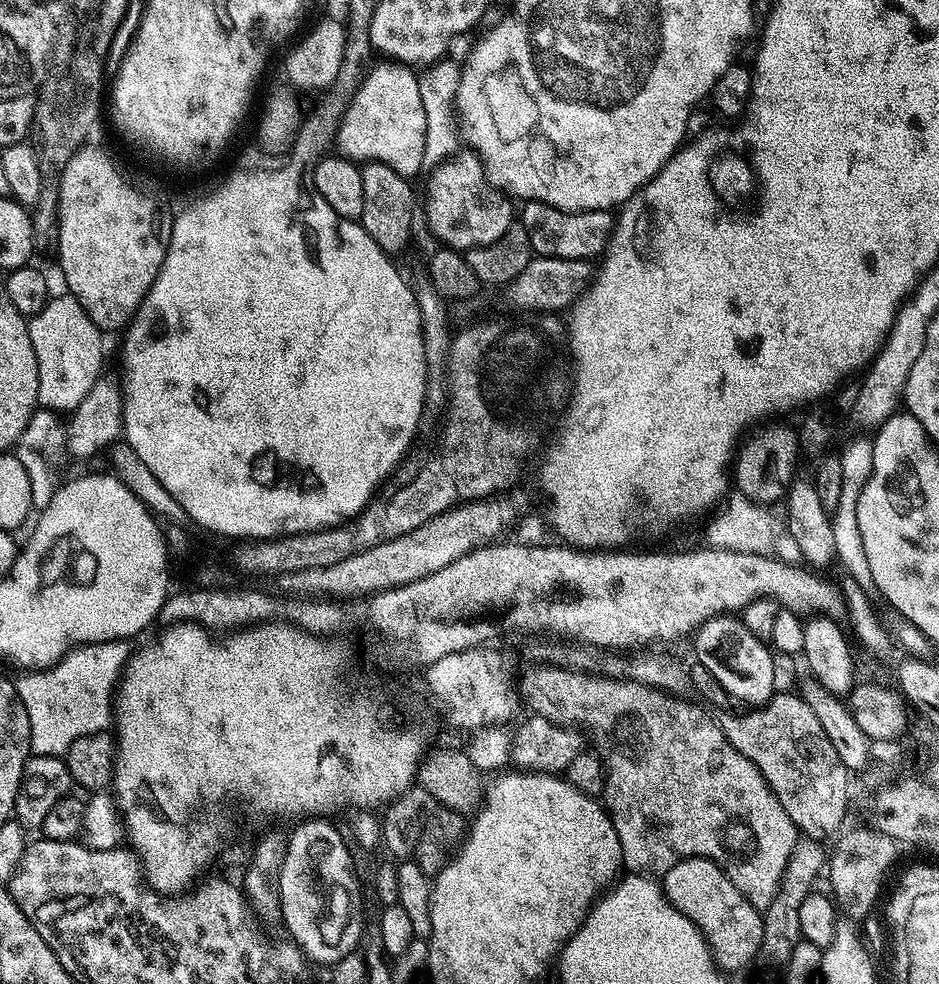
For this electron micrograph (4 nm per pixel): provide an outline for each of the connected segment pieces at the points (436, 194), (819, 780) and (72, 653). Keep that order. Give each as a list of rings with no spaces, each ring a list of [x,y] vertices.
[[[457,150],[434,171],[428,190],[428,224],[441,245],[467,250],[486,246],[513,224],[512,204],[507,192],[488,180],[488,174],[479,156],[471,150]]]
[[[782,692],[773,695],[768,703],[753,707],[751,710],[720,712],[718,723],[726,734],[730,746],[734,746],[738,754],[750,758],[750,762],[758,766],[770,790],[778,798],[778,802],[782,802],[782,810],[790,814],[790,822],[794,822],[797,833],[803,834],[809,840],[824,842],[827,841],[827,836],[835,837],[845,827],[844,815],[848,812],[850,773],[842,758],[838,758],[838,754],[834,751],[830,738],[826,738],[826,730],[822,730],[814,710],[806,706],[803,695],[791,696],[788,692]]]
[[[111,640],[110,642],[102,642],[101,644],[81,644],[67,652],[57,664],[52,664],[48,668],[39,670],[28,670],[23,673],[21,680],[15,681],[18,694],[22,698],[22,706],[26,706],[26,718],[30,718],[30,746],[32,747],[32,756],[59,756],[63,757],[70,750],[70,746],[74,746],[74,742],[78,738],[82,738],[86,734],[94,734],[95,732],[107,732],[114,724],[114,697],[118,692],[118,685],[125,671],[125,665],[130,659],[130,644],[126,640]]]

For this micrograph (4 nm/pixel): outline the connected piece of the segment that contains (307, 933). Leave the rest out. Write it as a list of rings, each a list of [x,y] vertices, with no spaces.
[[[304,818],[288,837],[286,858],[280,871],[280,907],[278,915],[284,919],[287,932],[303,949],[309,961],[334,966],[342,958],[357,951],[364,930],[364,904],[360,901],[360,884],[352,873],[352,856],[348,844],[328,818]]]

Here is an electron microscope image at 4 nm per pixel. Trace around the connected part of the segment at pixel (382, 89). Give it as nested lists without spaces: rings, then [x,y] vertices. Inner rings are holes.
[[[380,62],[377,66],[369,67],[366,78],[362,82],[362,86],[358,86],[358,94],[354,94],[354,98],[350,102],[350,106],[346,110],[346,114],[340,119],[340,134],[338,137],[338,148],[343,155],[347,156],[353,162],[367,162],[377,160],[386,166],[390,166],[390,170],[398,170],[398,174],[409,178],[415,178],[419,172],[422,172],[424,163],[422,162],[422,154],[426,150],[426,110],[422,110],[422,94],[420,93],[420,76],[417,75],[411,67],[405,64],[397,64],[395,62]]]

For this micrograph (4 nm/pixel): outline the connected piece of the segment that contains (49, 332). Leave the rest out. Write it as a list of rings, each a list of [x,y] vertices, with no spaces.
[[[71,293],[62,294],[51,297],[42,311],[32,316],[28,323],[31,345],[38,361],[38,406],[58,414],[66,414],[76,409],[104,370],[101,329],[82,310],[81,303]]]

